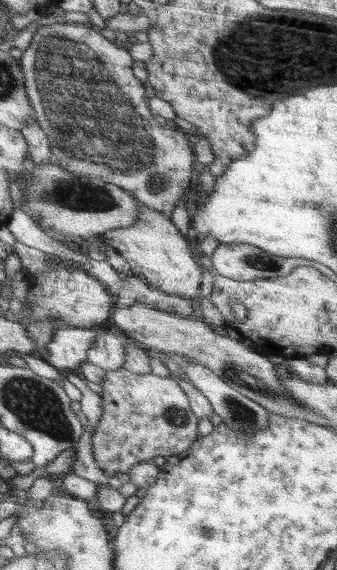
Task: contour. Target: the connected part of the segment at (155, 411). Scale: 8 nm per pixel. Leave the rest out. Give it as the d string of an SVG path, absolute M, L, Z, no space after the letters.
M122 366L118 370L107 371L101 386L102 416L91 436L91 449L98 468L109 477L118 472L126 473L139 462L153 460L156 456L179 455L195 444L199 418L190 410L189 398L172 377L159 377L152 372L134 374Z

